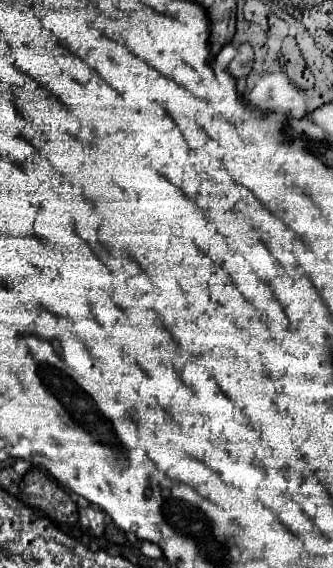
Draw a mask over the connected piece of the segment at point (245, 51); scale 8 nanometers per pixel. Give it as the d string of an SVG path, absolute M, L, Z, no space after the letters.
M243 43L237 47L237 55L229 63L227 71L235 79L241 79L241 77L247 77L251 73L251 67L253 67L253 47L249 43Z

